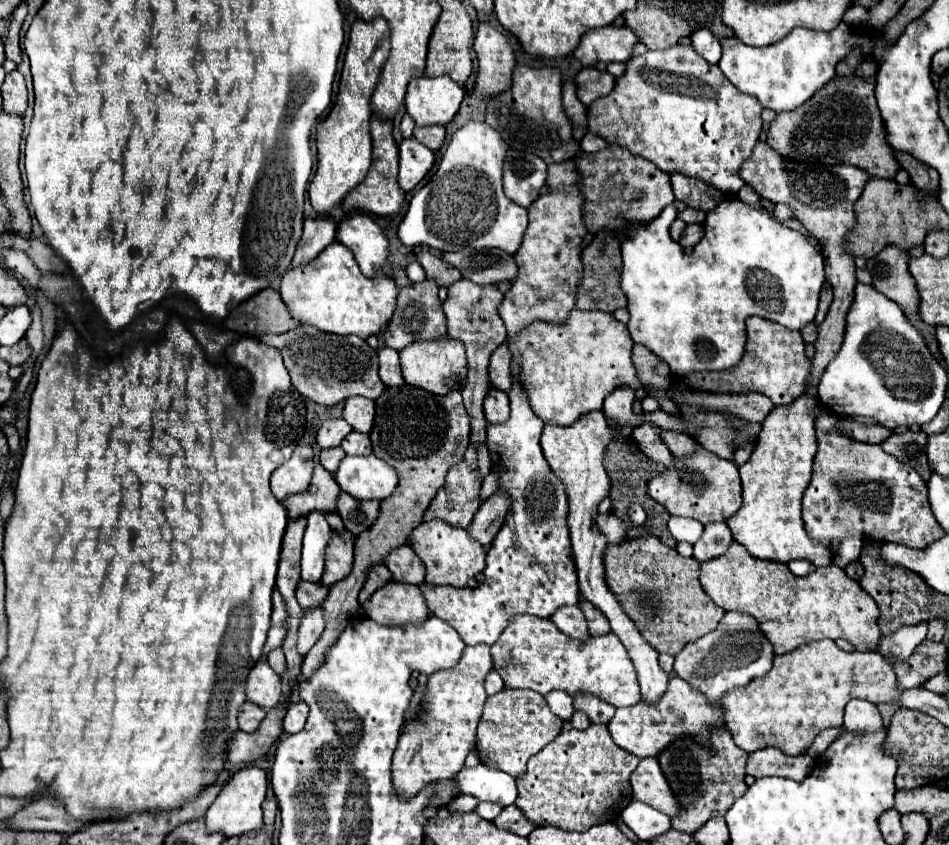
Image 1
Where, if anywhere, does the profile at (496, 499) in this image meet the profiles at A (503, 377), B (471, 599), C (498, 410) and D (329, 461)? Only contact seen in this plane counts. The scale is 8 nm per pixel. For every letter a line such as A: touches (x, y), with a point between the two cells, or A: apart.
A: apart
B: touches (507, 514)
C: apart
D: apart

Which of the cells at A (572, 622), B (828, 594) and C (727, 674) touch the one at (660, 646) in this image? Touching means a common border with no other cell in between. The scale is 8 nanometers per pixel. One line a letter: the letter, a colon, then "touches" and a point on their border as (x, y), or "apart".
A: apart
B: touches (706, 593)
C: touches (701, 636)

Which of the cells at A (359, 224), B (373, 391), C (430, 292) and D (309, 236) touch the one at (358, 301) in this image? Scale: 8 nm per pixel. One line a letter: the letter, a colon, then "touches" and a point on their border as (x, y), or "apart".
A: touches (360, 267)
B: touches (332, 333)
C: touches (392, 313)
D: touches (315, 258)

